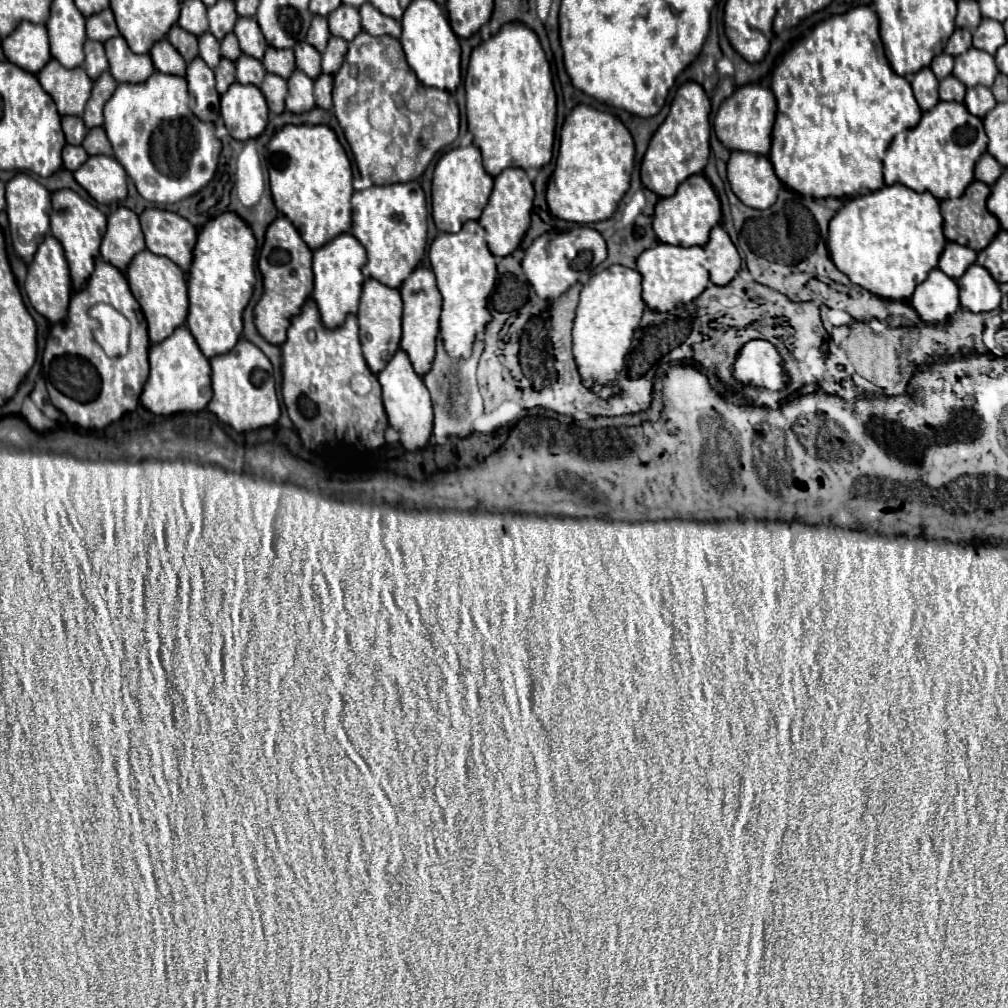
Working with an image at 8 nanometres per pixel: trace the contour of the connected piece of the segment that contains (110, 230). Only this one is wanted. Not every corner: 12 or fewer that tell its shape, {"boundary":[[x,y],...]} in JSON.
{"boundary":[[123,206],[107,220],[101,258],[125,272],[145,240]]}

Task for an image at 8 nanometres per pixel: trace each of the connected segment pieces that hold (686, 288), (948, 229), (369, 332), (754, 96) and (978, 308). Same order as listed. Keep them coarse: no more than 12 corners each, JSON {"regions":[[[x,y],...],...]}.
{"regions":[[[659,242],[637,258],[643,300],[669,312],[709,284],[701,246]],[[975,180],[941,202],[949,242],[981,252],[1001,230]],[[365,280],[357,320],[373,374],[399,350],[401,302]],[[759,84],[723,100],[715,134],[729,150],[767,156],[775,96]],[[979,264],[957,280],[961,306],[991,312],[1001,304],[999,284]]]}

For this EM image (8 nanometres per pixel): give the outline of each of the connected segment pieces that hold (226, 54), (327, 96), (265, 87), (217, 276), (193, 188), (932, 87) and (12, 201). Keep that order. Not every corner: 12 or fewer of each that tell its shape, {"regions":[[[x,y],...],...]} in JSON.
{"regions":[[[235,34],[221,40],[221,56],[237,60],[241,56]],[[321,74],[315,80],[315,102],[329,110],[333,106],[333,78]],[[265,74],[261,92],[273,114],[285,110],[287,82]],[[209,220],[188,270],[187,328],[229,352],[255,286],[255,236]],[[185,78],[119,84],[103,128],[149,202],[207,186],[221,140]],[[931,68],[911,78],[923,112],[939,102],[939,80]],[[27,174],[7,184],[15,254],[29,264],[49,232],[51,194]]]}

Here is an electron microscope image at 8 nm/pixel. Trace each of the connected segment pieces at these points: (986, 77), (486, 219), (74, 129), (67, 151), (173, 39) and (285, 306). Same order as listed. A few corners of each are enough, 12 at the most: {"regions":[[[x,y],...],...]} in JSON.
{"regions":[[[983,50],[955,58],[953,76],[967,88],[989,88],[999,70]],[[521,168],[495,176],[479,218],[493,256],[529,228],[533,186]],[[77,116],[61,120],[67,144],[81,144],[87,132]],[[83,146],[63,148],[63,166],[75,172],[89,154]],[[177,24],[167,40],[185,62],[199,56],[197,38]],[[285,216],[257,266],[257,332],[281,346],[313,290],[311,250]]]}

